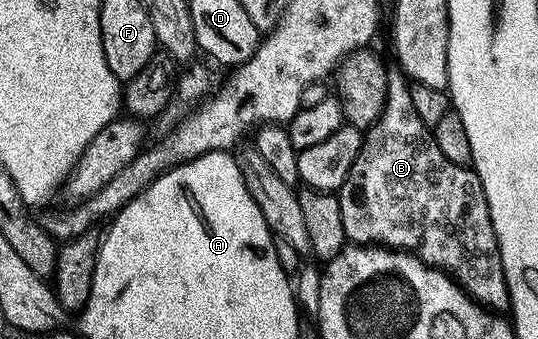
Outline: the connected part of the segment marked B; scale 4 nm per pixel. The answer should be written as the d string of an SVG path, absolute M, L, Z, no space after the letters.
M390 69L387 82L387 102L384 103L383 114L373 123L372 127L364 129L361 138L361 149L359 150L359 158L355 158L355 166L351 166L351 174L347 174L347 178L343 182L339 199L341 209L343 210L343 230L345 231L346 241L352 242L357 246L384 246L394 250L404 250L412 252L418 256L424 264L428 264L431 268L436 268L457 281L464 288L468 296L472 296L474 300L483 308L490 310L505 310L509 308L509 287L505 281L505 271L503 270L503 262L501 261L501 251L499 250L499 242L495 234L495 226L491 222L491 210L487 206L487 198L485 191L481 185L481 180L477 177L477 173L472 167L456 164L451 162L451 158L447 158L447 154L443 154L443 150L439 150L436 135L424 124L420 118L420 114L413 104L412 87L410 86L408 77L405 76L400 69Z

